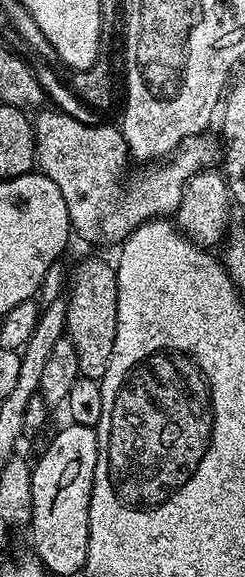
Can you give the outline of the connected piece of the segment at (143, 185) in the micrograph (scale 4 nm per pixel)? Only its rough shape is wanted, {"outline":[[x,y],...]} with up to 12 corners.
{"outline":[[50,106],[35,116],[38,169],[74,229],[124,241],[172,217],[221,154],[182,140],[135,186],[120,127]]}

